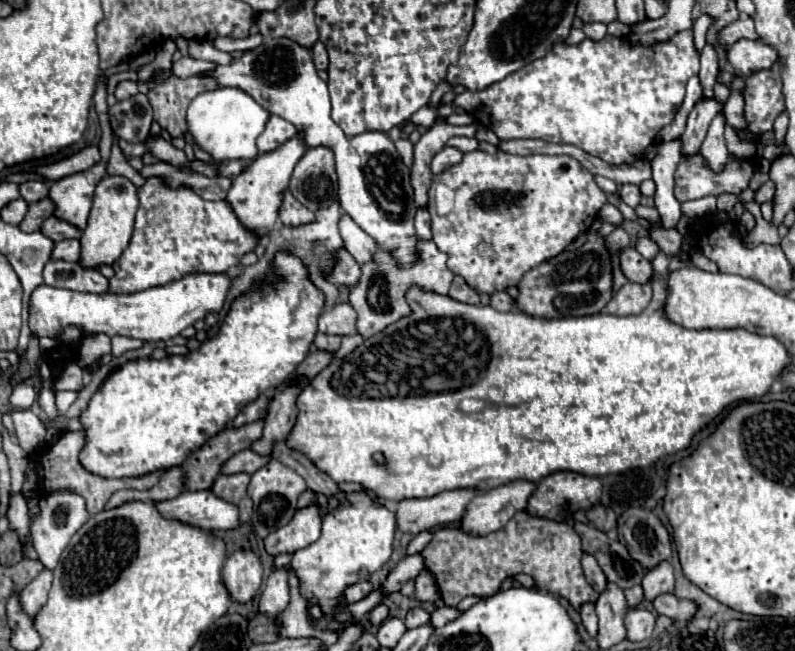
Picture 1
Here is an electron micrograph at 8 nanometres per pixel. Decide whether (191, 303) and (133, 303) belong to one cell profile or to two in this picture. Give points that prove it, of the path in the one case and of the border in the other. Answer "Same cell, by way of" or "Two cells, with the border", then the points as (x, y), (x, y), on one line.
Same cell, by way of (162, 303)

